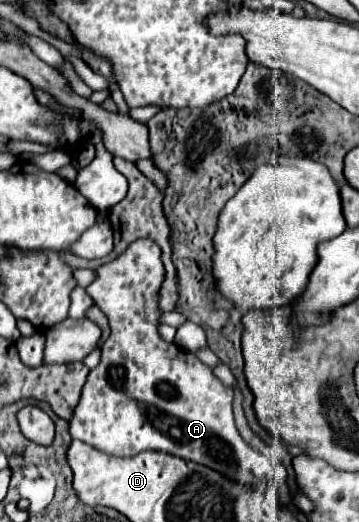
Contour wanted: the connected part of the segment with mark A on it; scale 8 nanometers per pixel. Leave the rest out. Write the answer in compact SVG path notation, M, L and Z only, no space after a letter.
M138 239L128 245L128 249L114 261L98 267L96 279L86 287L86 293L92 297L94 305L98 305L108 317L110 335L102 343L102 361L90 371L80 403L74 409L74 417L70 419L70 435L72 439L94 445L108 455L132 457L142 451L162 451L218 469L232 481L256 485L268 479L270 461L240 437L232 413L234 391L228 389L198 357L178 349L174 343L166 343L158 335L158 325L162 323L158 291L166 273L160 257L162 249L154 241Z

